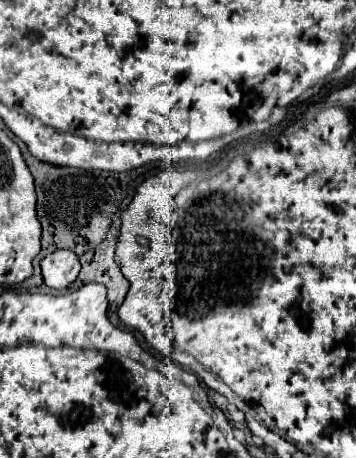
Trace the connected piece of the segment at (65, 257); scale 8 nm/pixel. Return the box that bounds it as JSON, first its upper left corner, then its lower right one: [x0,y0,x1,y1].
[40,249,80,289]

